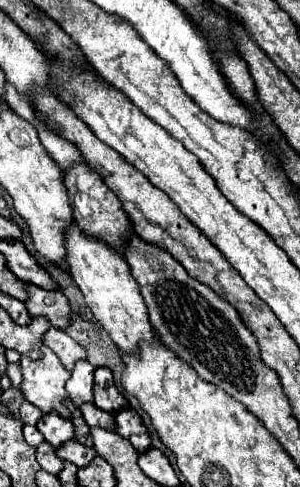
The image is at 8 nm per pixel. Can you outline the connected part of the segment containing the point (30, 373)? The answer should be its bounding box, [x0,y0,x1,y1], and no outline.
[21,346,71,418]

